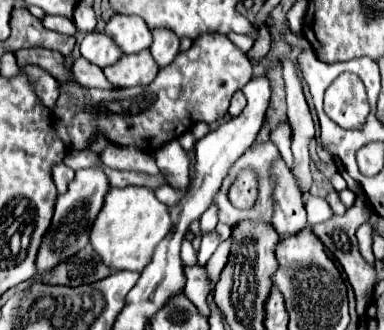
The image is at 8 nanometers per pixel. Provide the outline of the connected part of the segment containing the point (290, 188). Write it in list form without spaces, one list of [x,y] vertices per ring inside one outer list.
[[[282,158],[274,162],[272,176],[276,178],[276,186],[272,192],[272,198],[274,198],[272,226],[278,234],[296,234],[308,224],[302,194],[296,186],[292,172],[288,170]]]

